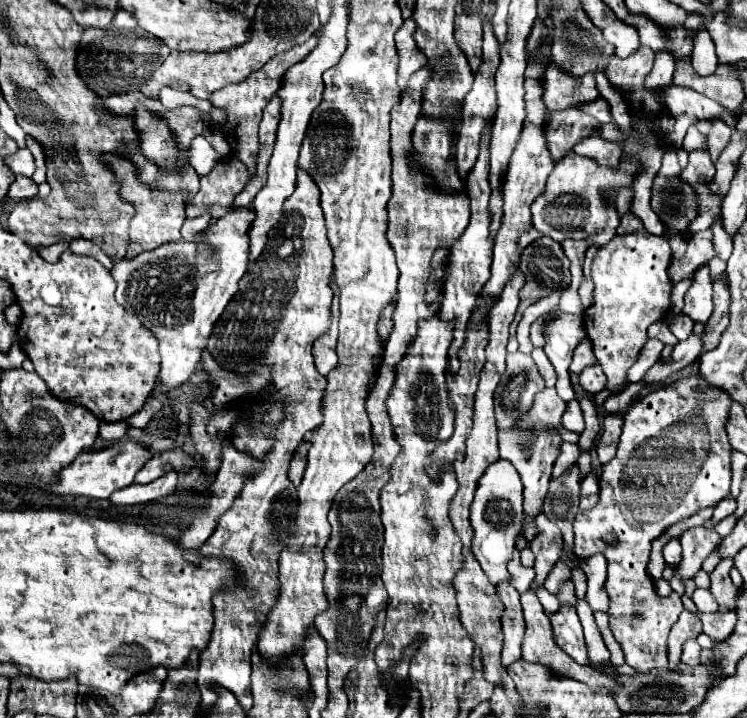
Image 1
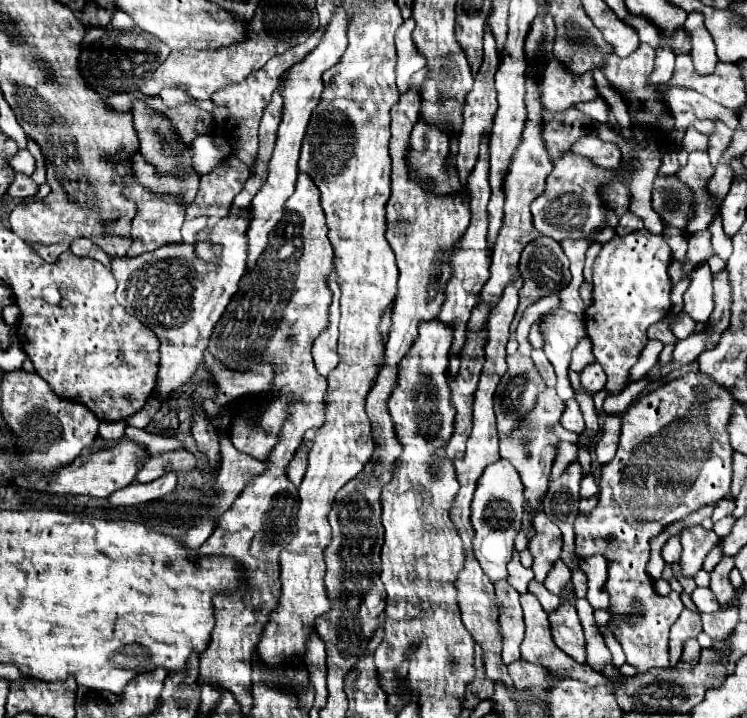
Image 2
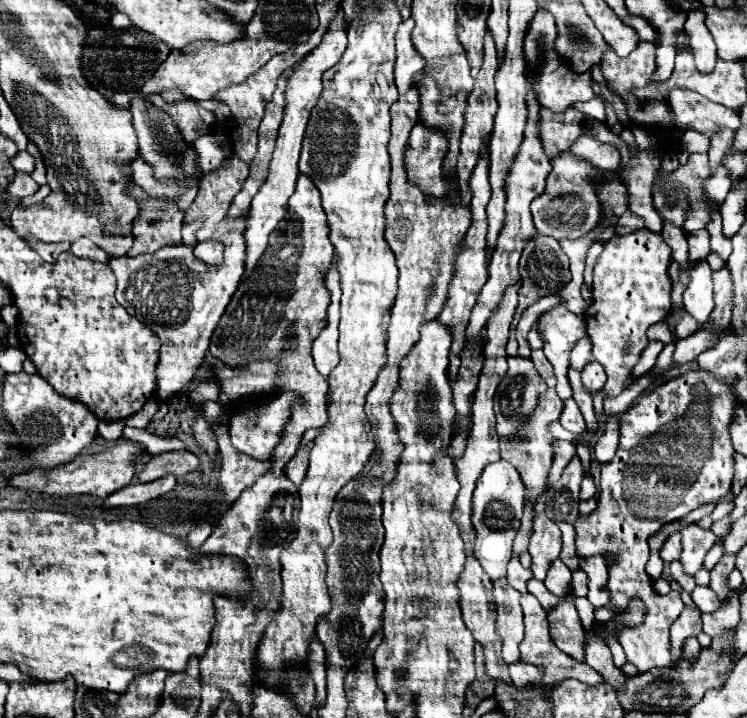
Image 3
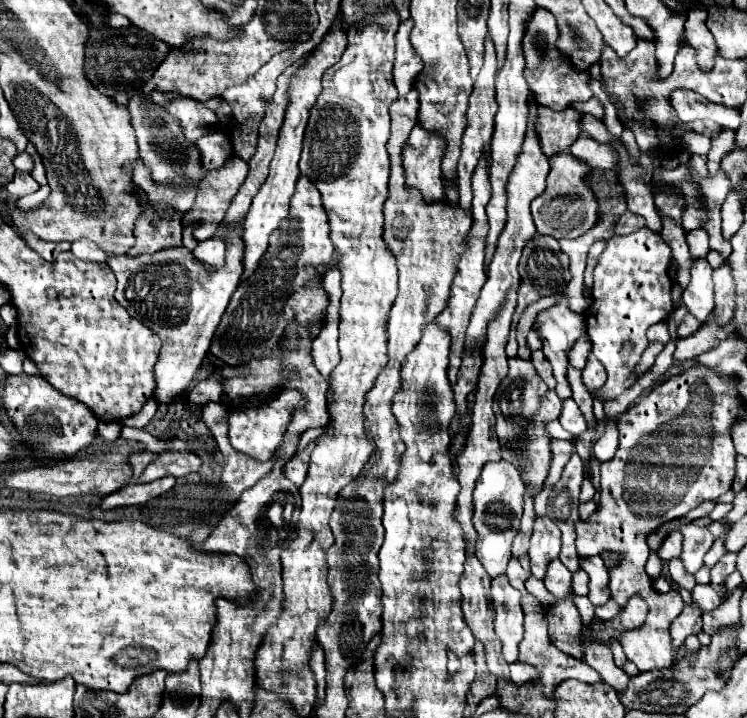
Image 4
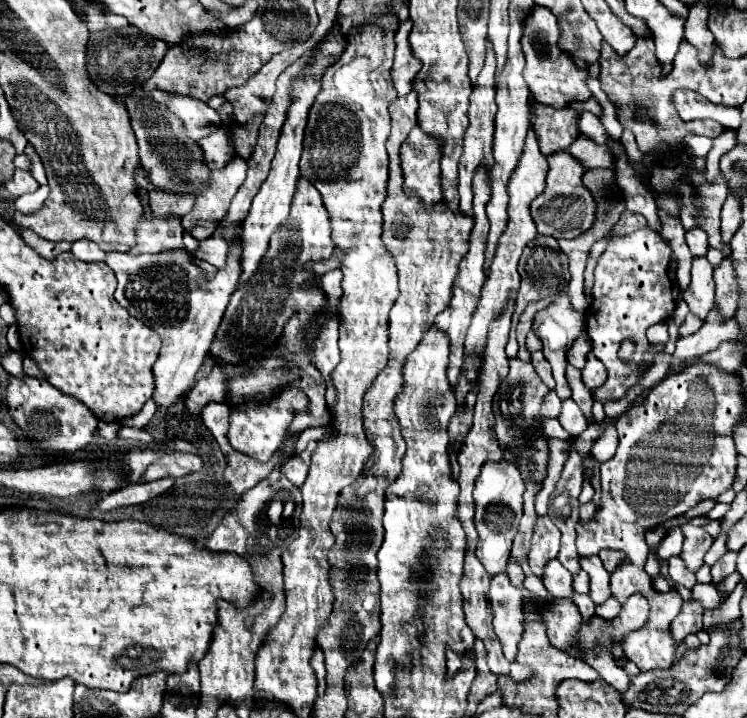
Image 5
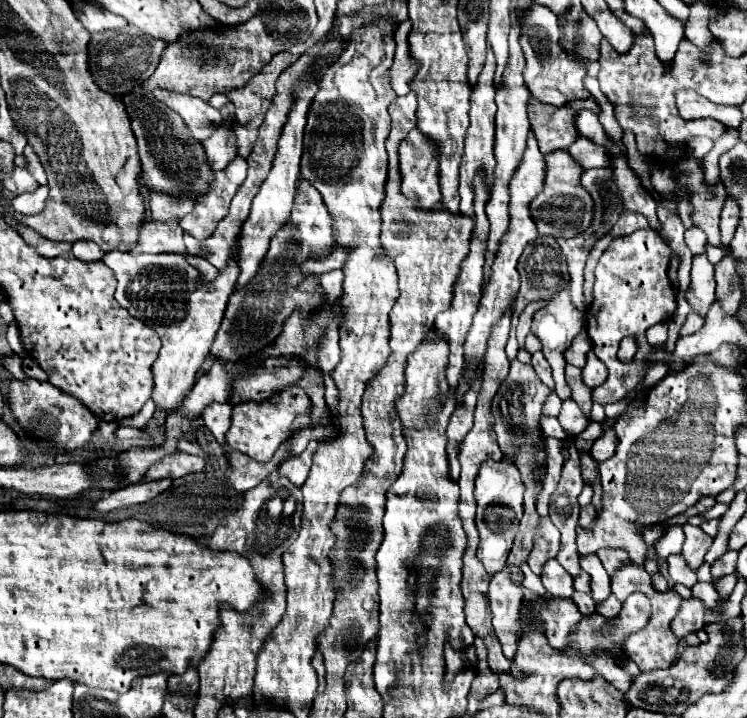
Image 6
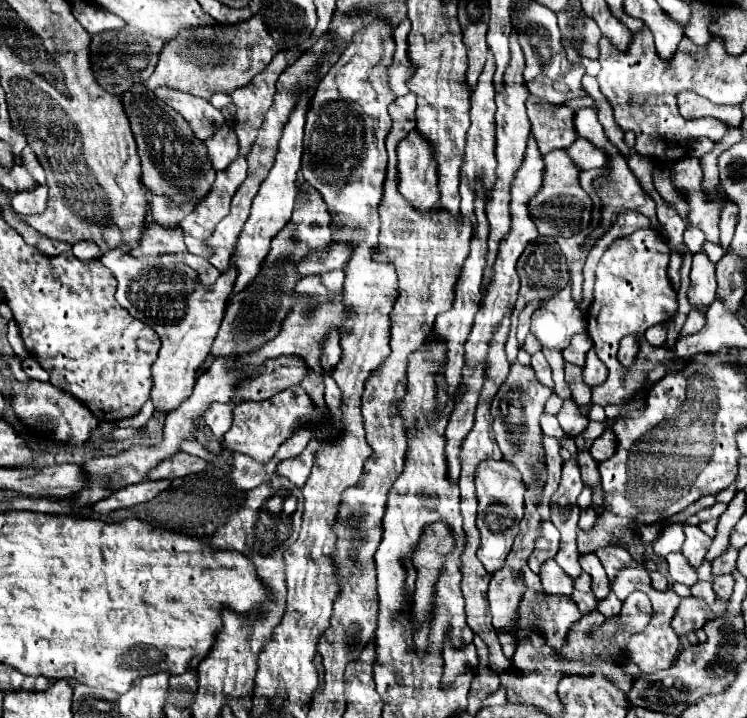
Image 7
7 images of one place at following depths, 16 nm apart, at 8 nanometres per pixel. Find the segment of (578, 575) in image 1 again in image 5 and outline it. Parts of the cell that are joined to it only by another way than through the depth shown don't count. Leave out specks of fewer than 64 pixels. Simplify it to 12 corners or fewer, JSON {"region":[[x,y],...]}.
{"region":[[580,570],[574,576],[574,592],[588,594],[588,574]]}

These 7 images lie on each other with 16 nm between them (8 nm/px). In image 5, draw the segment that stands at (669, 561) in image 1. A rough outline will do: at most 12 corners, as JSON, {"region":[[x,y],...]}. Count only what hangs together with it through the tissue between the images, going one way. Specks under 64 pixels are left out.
{"region":[[680,528],[670,530],[656,554],[662,560],[682,552]]}

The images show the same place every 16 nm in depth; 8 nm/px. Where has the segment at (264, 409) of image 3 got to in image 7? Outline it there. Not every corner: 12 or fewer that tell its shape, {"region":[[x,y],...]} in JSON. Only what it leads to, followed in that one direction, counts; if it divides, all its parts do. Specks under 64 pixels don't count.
{"region":[[292,386],[262,402],[242,402],[224,446],[268,462],[314,416]]}

